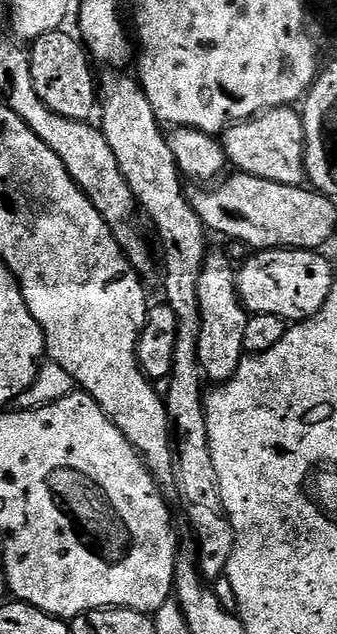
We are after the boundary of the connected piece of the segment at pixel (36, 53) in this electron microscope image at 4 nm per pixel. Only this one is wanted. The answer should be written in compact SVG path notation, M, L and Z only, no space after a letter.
M65 29L48 32L40 36L29 47L32 84L36 84L36 96L60 116L77 122L90 122L95 117L100 102L100 90L96 85L96 74L90 71L92 59L83 43Z

